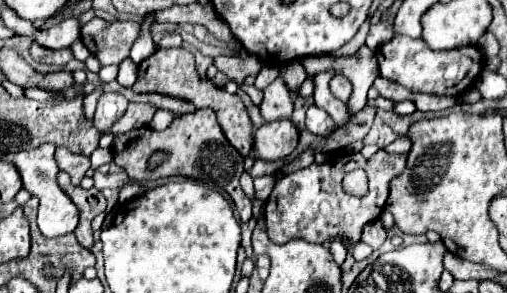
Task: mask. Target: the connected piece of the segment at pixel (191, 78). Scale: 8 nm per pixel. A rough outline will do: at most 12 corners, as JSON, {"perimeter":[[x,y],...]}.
{"perimeter":[[184,47],[156,49],[134,91],[210,107],[226,139],[248,157],[254,123],[238,93],[202,79]]}

